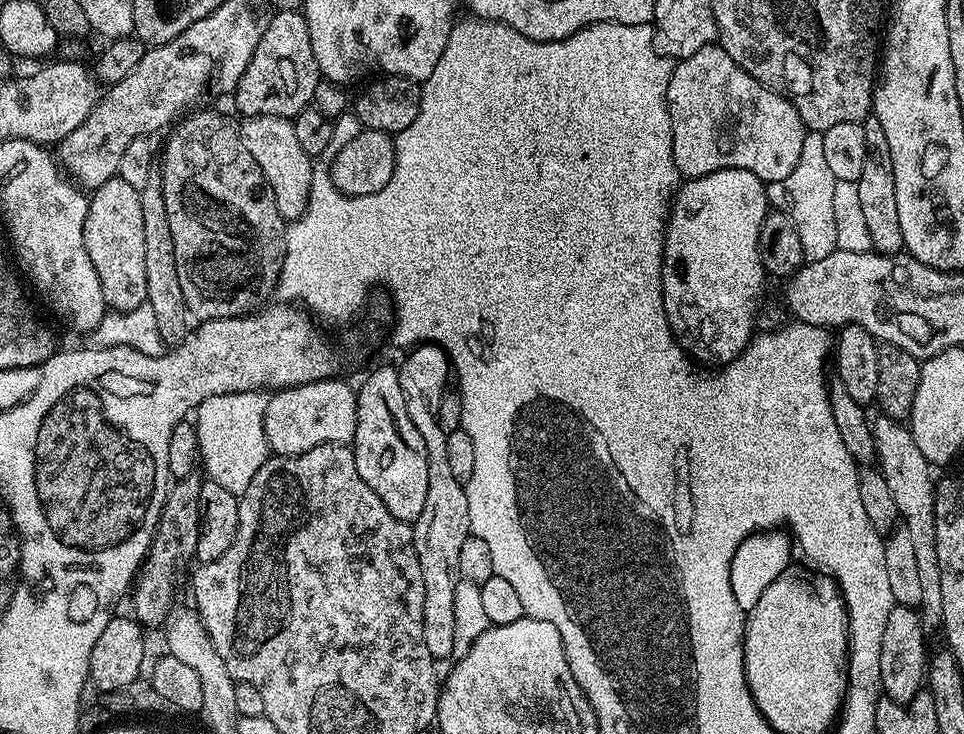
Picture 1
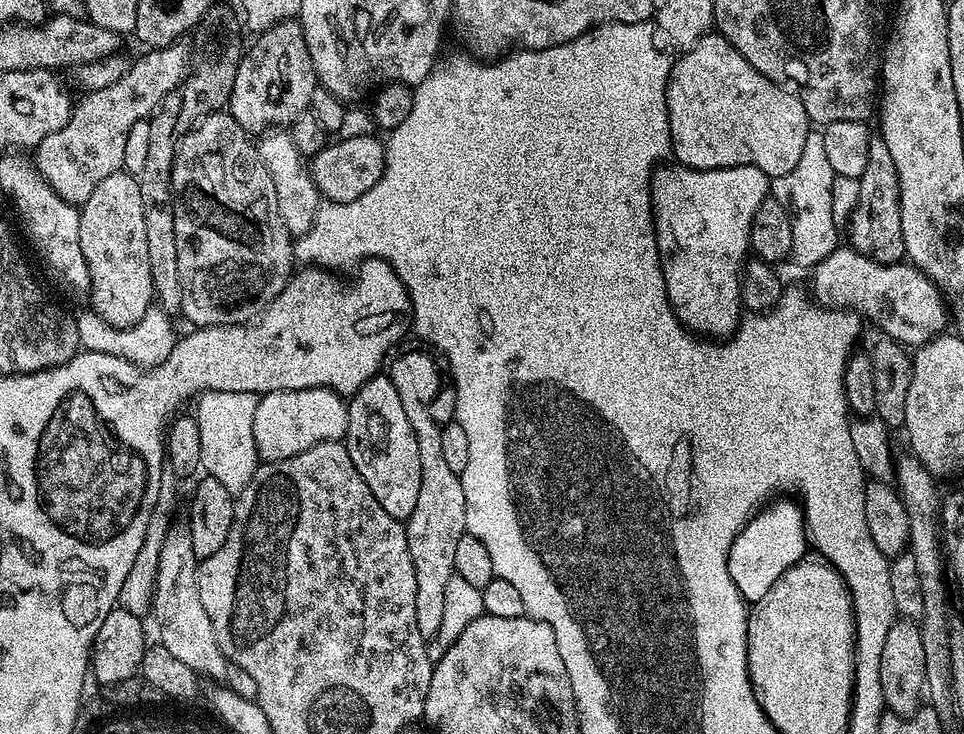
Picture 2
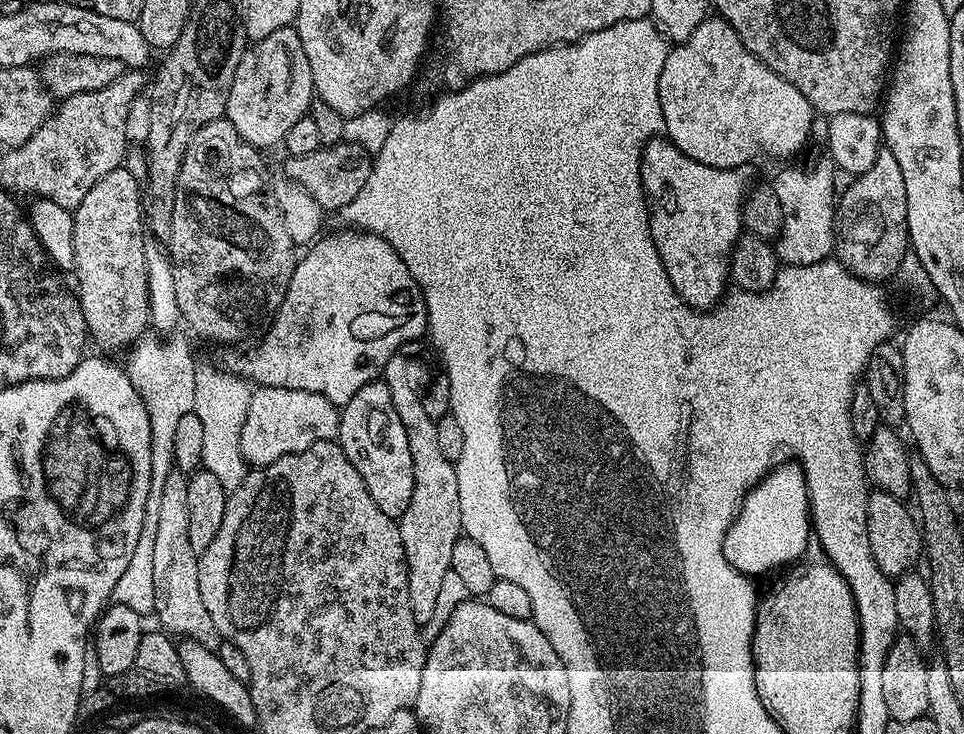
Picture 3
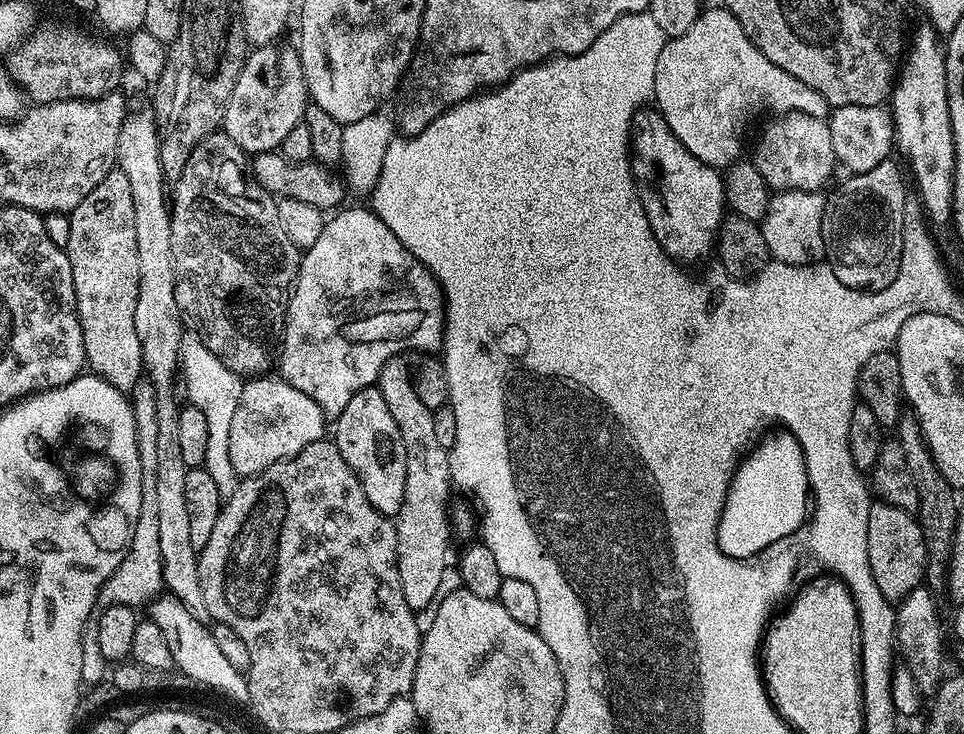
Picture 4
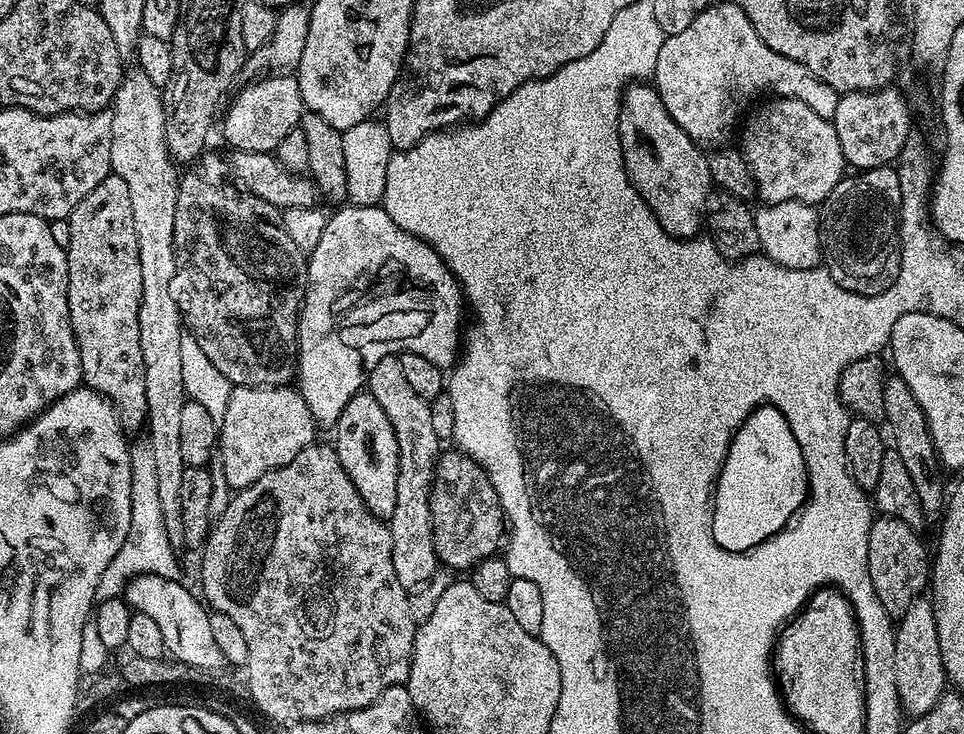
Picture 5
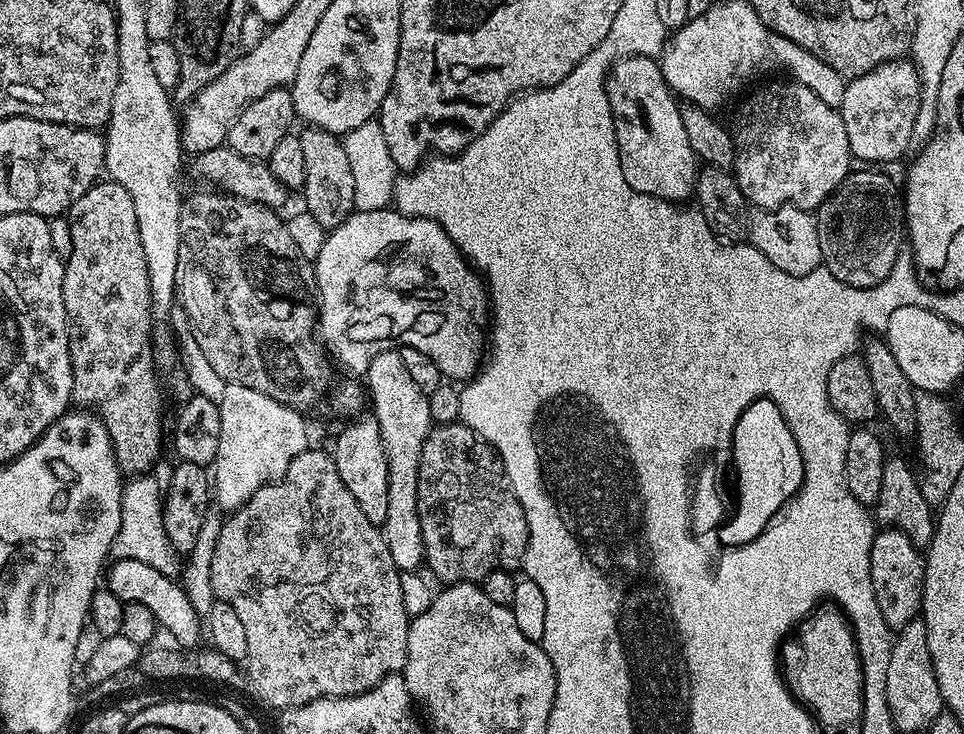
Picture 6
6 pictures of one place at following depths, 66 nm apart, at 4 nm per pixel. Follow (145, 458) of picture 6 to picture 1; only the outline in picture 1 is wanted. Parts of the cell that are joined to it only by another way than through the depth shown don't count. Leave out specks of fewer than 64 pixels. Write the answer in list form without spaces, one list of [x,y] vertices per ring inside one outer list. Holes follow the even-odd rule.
[[[121,176],[102,182],[90,196],[84,227],[86,254],[98,270],[102,298],[113,312],[129,312],[146,304],[146,261],[142,234],[142,198],[140,189],[130,186]]]

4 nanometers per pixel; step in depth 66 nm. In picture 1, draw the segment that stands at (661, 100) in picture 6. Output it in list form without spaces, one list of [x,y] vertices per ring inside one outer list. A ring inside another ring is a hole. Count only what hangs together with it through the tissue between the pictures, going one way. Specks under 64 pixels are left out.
[[[727,168],[714,174],[694,176],[685,179],[683,183],[675,189],[674,199],[670,204],[670,211],[666,217],[664,230],[664,255],[660,265],[664,309],[666,310],[666,318],[668,319],[668,325],[672,328],[673,336],[676,337],[677,341],[683,342],[682,347],[689,357],[695,358],[701,365],[704,363],[712,364],[708,366],[723,366],[729,364],[732,360],[736,360],[740,353],[749,347],[750,341],[754,336],[754,313],[761,303],[760,295],[764,292],[764,279],[766,279],[764,264],[760,260],[760,234],[759,231],[754,230],[754,222],[765,220],[768,217],[770,211],[768,189],[764,181],[758,178],[758,174],[750,174],[750,170],[742,170],[741,168]]]

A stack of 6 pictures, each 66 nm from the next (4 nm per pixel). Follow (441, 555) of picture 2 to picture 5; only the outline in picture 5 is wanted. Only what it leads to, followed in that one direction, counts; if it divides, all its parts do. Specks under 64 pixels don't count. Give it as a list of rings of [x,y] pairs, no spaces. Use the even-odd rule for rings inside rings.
[[[399,355],[387,356],[374,366],[368,376],[367,391],[386,410],[386,418],[394,428],[398,440],[398,499],[394,514],[386,521],[392,539],[394,574],[403,588],[421,588],[436,573],[438,561],[434,550],[434,534],[430,518],[430,490],[436,477],[436,462],[442,451],[442,442],[434,434],[430,423],[430,403],[418,398],[402,371]]]

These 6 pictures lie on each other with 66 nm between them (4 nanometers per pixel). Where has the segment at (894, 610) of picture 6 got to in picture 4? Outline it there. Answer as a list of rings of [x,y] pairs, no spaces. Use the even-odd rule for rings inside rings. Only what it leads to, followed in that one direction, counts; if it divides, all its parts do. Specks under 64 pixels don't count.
[[[873,502],[866,522],[866,554],[870,558],[870,574],[878,582],[878,590],[893,602],[899,602],[910,590],[925,583],[928,570],[928,551],[922,538],[922,526],[913,513],[898,510],[883,502]]]

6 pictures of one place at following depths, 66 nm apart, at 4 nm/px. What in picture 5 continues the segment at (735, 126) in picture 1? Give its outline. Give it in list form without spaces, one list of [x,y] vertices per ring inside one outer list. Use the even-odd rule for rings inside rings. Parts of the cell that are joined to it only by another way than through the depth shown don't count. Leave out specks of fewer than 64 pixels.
[[[714,2],[709,8],[699,9],[686,30],[665,36],[651,79],[670,118],[701,146],[719,145],[723,141],[720,139],[735,126],[736,119],[738,124],[744,104],[751,105],[755,96],[771,94],[801,100],[814,114],[822,114],[827,120],[838,110],[841,98],[841,93],[810,74],[802,62],[770,50],[758,38],[758,30],[754,30],[750,18],[734,2]]]

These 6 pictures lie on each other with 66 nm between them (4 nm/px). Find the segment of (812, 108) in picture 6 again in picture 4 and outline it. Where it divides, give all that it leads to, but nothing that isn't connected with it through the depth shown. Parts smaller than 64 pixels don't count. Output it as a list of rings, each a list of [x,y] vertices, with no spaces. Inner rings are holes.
[[[785,112],[769,120],[772,121],[765,126],[756,144],[754,163],[758,174],[766,178],[773,193],[790,190],[820,192],[823,184],[833,179],[837,165],[827,119],[819,120],[801,112]]]

